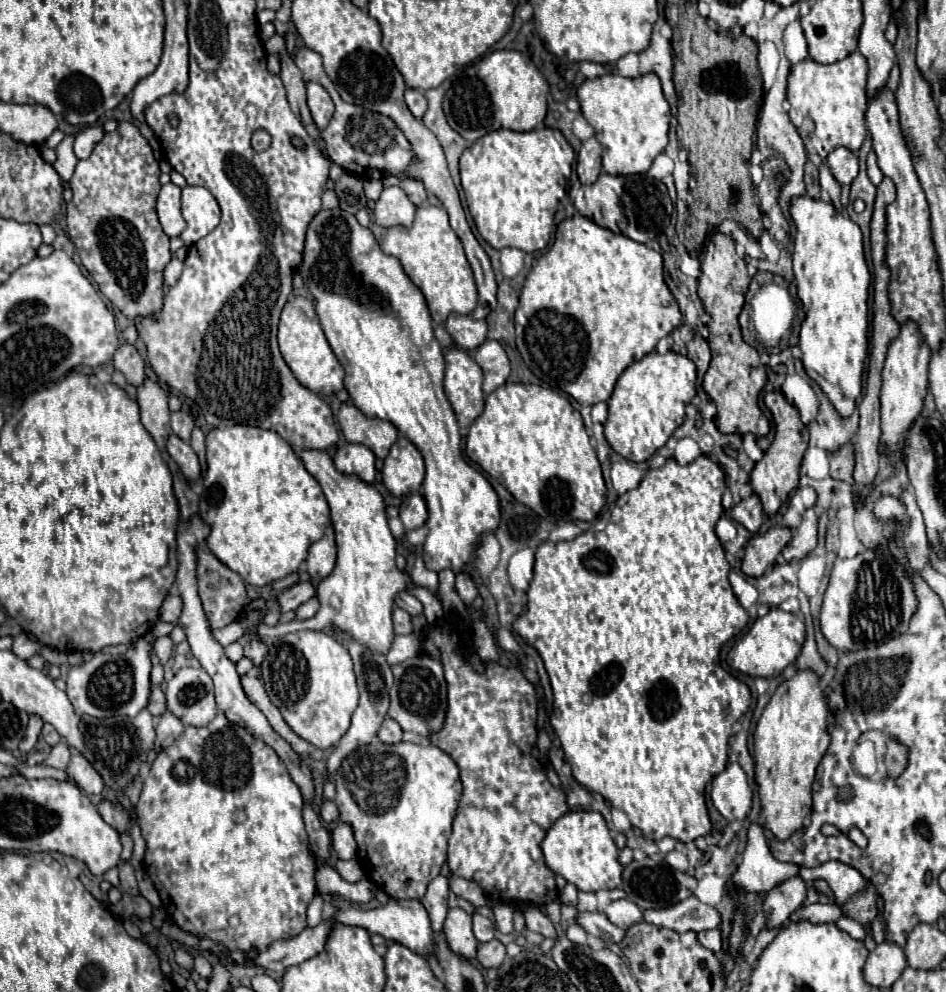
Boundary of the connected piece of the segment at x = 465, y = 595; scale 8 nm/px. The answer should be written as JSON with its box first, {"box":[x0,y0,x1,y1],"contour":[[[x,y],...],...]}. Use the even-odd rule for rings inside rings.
{"box":[457,573,477,607],"contour":[[[459,573],[459,575],[457,575],[457,593],[459,593],[459,597],[463,599],[463,603],[465,603],[467,607],[473,605],[475,597],[477,597],[477,587],[475,587],[475,583],[471,581],[469,575],[465,575],[465,573]]]}

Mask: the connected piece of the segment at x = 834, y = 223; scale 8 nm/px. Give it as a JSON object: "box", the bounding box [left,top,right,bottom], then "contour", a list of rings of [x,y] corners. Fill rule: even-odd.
{"box":[789,197,871,419],"contour":[[[797,197],[791,201],[789,211],[797,227],[793,271],[805,309],[805,321],[799,331],[801,361],[805,373],[821,387],[839,417],[847,419],[855,411],[855,401],[863,389],[863,369],[869,349],[867,299],[871,273],[863,255],[861,229],[821,199]]]}

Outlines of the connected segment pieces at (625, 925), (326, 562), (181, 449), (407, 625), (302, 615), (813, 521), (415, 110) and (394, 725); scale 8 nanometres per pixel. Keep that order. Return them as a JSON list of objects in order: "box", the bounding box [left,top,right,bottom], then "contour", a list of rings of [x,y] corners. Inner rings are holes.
[{"box":[605,899,643,929],"contour":[[[617,899],[613,901],[607,909],[605,915],[609,917],[611,923],[615,923],[621,929],[629,929],[631,925],[643,921],[643,911],[639,907],[635,907],[635,903],[627,901],[627,899]]]},{"box":[307,525,337,585],"contour":[[[329,525],[325,529],[325,535],[315,541],[309,547],[309,557],[307,557],[307,571],[311,575],[311,581],[317,585],[321,579],[325,579],[337,561],[337,547],[335,547],[335,533],[333,527]]]},{"box":[167,435,201,483],"contour":[[[171,435],[167,441],[167,453],[173,457],[173,461],[179,465],[181,473],[185,475],[185,479],[189,483],[195,483],[201,475],[201,465],[197,459],[197,453],[191,449],[189,443],[185,443],[183,439]]]},{"box":[393,609,413,635],"contour":[[[395,609],[393,611],[393,625],[395,625],[395,633],[397,635],[409,635],[413,633],[413,623],[411,623],[411,615],[403,609]]]},{"box":[295,597,319,621],"contour":[[[311,597],[307,603],[303,603],[295,609],[295,619],[299,619],[299,621],[311,619],[317,613],[317,609],[319,609],[319,601],[317,601],[317,597]]]},{"box":[781,509,817,561],"contour":[[[809,509],[803,515],[803,523],[793,531],[793,539],[783,547],[781,555],[785,561],[799,561],[805,555],[809,555],[817,547],[817,515],[813,509]]]},{"box":[405,89,427,119],"contour":[[[407,89],[405,91],[405,103],[417,119],[421,119],[427,111],[427,99],[425,99],[423,91],[419,91],[419,89]]]},{"box":[379,717,403,743],"contour":[[[387,717],[379,729],[379,739],[383,743],[399,743],[403,737],[403,729],[399,727],[399,723],[391,717]]]}]

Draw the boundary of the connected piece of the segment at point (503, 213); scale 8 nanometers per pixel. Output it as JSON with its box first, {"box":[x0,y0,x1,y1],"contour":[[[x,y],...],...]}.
{"box":[461,127,575,253],"contour":[[[539,127],[525,133],[497,129],[477,139],[461,155],[461,185],[479,235],[495,249],[517,247],[527,253],[545,249],[551,239],[551,227],[559,199],[563,199],[563,195],[567,193],[567,181],[573,171],[573,161],[575,151],[567,143],[567,139],[561,135],[561,131],[549,127]]]}

